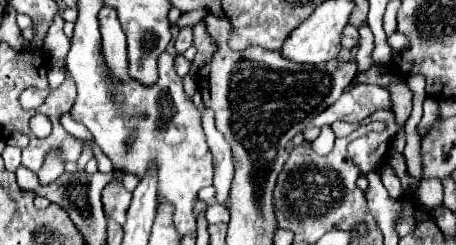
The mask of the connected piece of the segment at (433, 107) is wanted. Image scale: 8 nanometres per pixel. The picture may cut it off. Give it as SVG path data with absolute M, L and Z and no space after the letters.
M426 99L426 101L424 101L424 117L422 117L420 125L418 125L418 133L420 133L420 137L426 135L428 127L432 125L432 121L434 121L438 115L440 115L438 101L436 101L436 99Z

